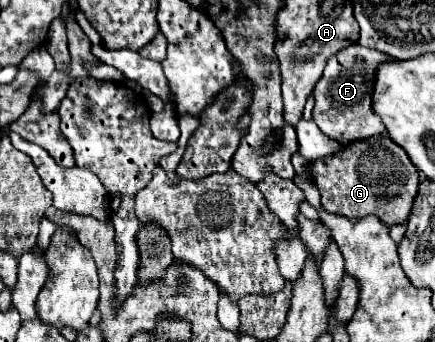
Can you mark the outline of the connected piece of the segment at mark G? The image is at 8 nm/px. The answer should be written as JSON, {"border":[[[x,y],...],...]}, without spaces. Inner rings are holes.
{"border":[[[384,133],[352,141],[342,153],[310,161],[308,171],[322,195],[322,209],[348,219],[376,215],[388,227],[406,223],[418,193],[418,169],[414,169],[406,151],[400,145],[394,145]]]}

